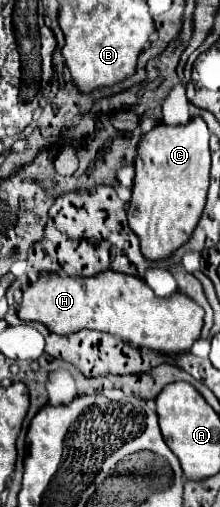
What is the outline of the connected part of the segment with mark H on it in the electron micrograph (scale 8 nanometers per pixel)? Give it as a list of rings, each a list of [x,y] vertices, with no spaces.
[[[102,271],[94,277],[40,277],[24,289],[18,317],[22,321],[38,321],[58,335],[94,329],[116,335],[130,345],[168,355],[190,351],[204,325],[204,309],[184,293],[156,297],[144,279],[116,271]]]

